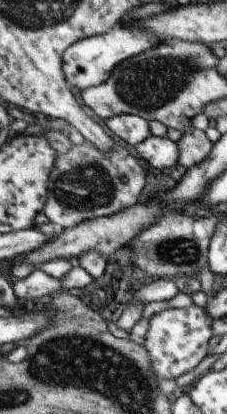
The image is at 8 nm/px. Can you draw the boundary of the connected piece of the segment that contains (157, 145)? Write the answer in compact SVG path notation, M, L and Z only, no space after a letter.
M152 135L148 140L135 147L135 150L142 159L159 170L172 168L172 166L179 164L179 144L167 137Z

